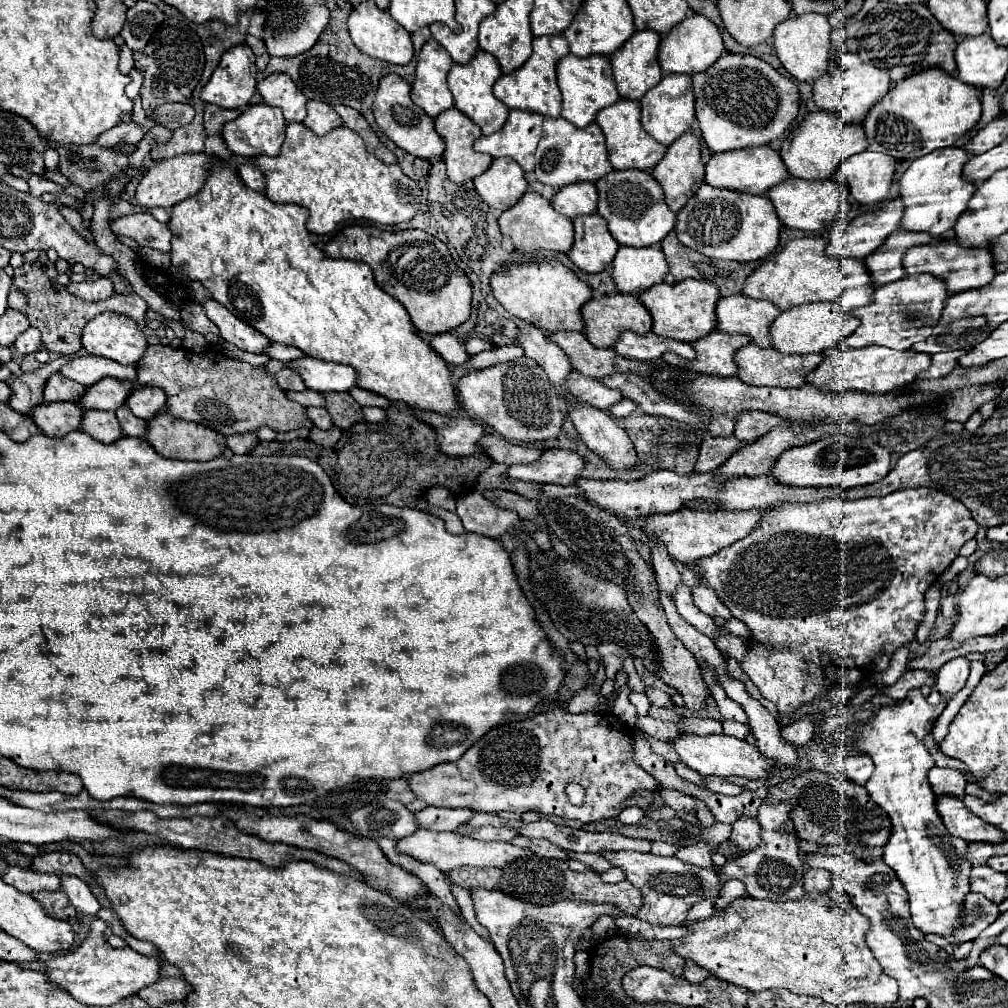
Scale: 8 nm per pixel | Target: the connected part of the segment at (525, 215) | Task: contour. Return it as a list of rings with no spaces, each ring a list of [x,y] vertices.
[[[525,192],[523,198],[499,216],[501,234],[511,238],[517,252],[527,254],[533,260],[541,260],[549,252],[567,252],[573,246],[573,222],[553,210],[551,202],[537,192]]]

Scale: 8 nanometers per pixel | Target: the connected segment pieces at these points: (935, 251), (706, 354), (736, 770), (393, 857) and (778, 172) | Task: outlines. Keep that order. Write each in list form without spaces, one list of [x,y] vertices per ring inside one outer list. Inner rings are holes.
[[[941,242],[941,244],[923,244],[913,246],[905,252],[903,268],[907,274],[919,274],[919,272],[931,272],[947,282],[949,294],[981,288],[989,284],[995,278],[995,262],[989,252],[989,248],[963,248],[957,242]]]
[[[719,330],[711,332],[709,336],[693,342],[693,348],[697,352],[697,358],[687,360],[673,352],[667,352],[663,360],[675,368],[687,368],[691,372],[699,374],[711,374],[711,376],[735,376],[737,374],[737,362],[735,352],[749,344],[751,338],[745,338],[743,334],[721,334]]]
[[[677,734],[675,738],[667,740],[669,746],[673,746],[673,750],[679,756],[679,762],[683,762],[685,766],[697,770],[703,776],[745,776],[745,778],[765,778],[769,774],[769,770],[773,768],[773,762],[769,762],[767,758],[763,758],[759,754],[759,750],[751,744],[747,744],[745,740],[737,740],[733,736],[727,734],[709,734],[709,736],[697,736],[697,734]]]
[[[379,838],[377,844],[381,846],[383,854],[385,854],[391,862],[395,862],[395,864],[403,866],[407,872],[419,876],[419,878],[427,884],[427,888],[429,888],[429,892],[431,892],[433,896],[441,898],[441,902],[445,902],[447,906],[453,906],[453,910],[457,910],[457,914],[461,914],[461,910],[459,910],[459,906],[457,906],[457,902],[455,902],[455,896],[451,894],[451,884],[445,880],[445,874],[443,874],[439,868],[435,868],[433,864],[421,864],[421,862],[417,862],[417,860],[413,860],[411,856],[405,856],[405,854],[397,854],[397,852],[395,852],[395,844],[397,844],[395,840]]]
[[[757,146],[757,148],[745,148],[745,150],[733,150],[733,152],[721,152],[713,154],[711,160],[705,166],[705,182],[711,184],[713,188],[727,188],[727,190],[737,190],[745,194],[767,194],[769,188],[781,184],[787,180],[787,168],[771,146]]]

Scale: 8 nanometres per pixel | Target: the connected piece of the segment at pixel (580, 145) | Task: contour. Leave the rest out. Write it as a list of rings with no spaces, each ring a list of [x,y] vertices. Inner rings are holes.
[[[545,118],[543,138],[537,146],[535,160],[537,160],[535,166],[537,180],[547,186],[553,186],[555,190],[575,182],[597,182],[597,178],[613,170],[601,128],[597,124],[577,128],[571,122],[565,122],[565,118]]]

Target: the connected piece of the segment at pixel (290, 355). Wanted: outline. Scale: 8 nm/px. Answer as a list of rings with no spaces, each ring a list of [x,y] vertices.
[[[271,344],[265,354],[271,356],[271,358],[275,358],[275,360],[283,360],[283,362],[291,362],[291,360],[307,356],[303,350],[293,348],[293,346],[285,346],[285,344]]]

